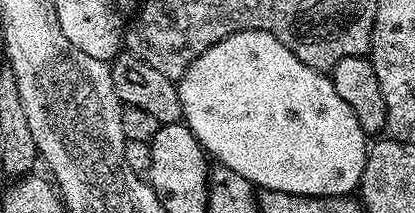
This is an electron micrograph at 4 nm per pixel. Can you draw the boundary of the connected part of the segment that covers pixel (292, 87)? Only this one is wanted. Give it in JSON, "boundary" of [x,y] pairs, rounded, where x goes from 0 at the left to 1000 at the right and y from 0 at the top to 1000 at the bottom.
{"boundary":[[[593,136],[533,183],[533,202],[513,202],[513,221],[504,221],[504,239],[475,258],[475,277],[465,277],[465,296],[446,333],[446,352],[431,366],[427,394],[441,507],[441,568],[460,601],[460,629],[477,653],[482,681],[525,770],[571,803],[571,822],[590,822],[590,840],[600,840],[607,869],[627,892],[655,887],[747,925],[834,925],[863,892],[889,695],[887,629],[875,620],[870,577],[860,577],[860,540],[851,540],[841,484],[831,484],[831,465],[822,465],[822,446],[812,446],[812,408],[802,408],[795,357],[786,338],[725,296],[725,277],[716,277],[716,258],[706,258],[706,239],[696,239],[696,221],[687,221],[667,183],[658,183],[658,164],[648,164],[639,146]]]}

